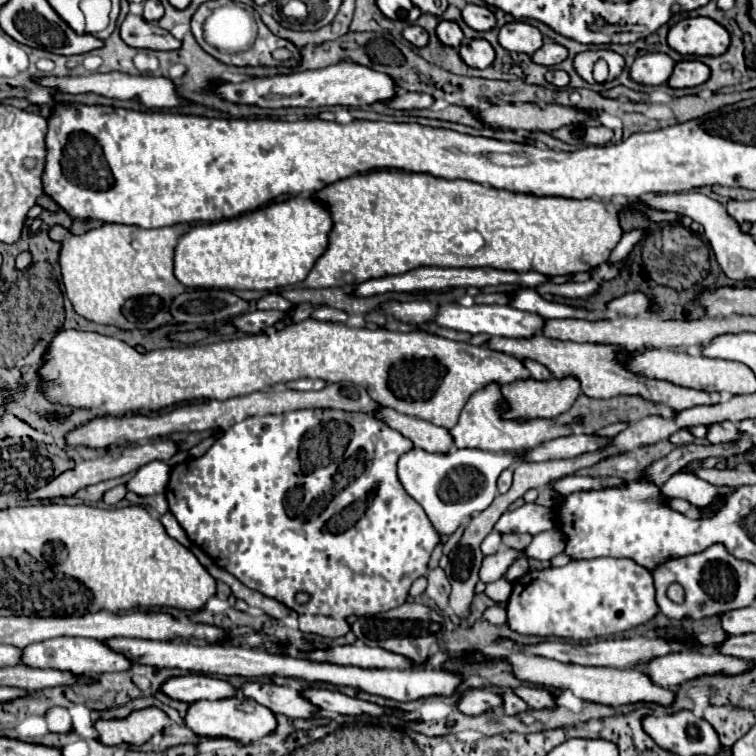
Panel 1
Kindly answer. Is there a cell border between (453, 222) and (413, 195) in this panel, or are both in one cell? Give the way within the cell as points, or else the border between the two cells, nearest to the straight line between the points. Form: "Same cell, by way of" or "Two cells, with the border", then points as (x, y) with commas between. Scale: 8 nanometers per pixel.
Same cell, by way of (433, 204)

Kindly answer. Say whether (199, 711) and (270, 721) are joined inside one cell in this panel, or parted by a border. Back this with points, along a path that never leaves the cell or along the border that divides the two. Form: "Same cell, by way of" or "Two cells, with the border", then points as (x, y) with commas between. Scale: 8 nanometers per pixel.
Same cell, by way of (235, 716)

